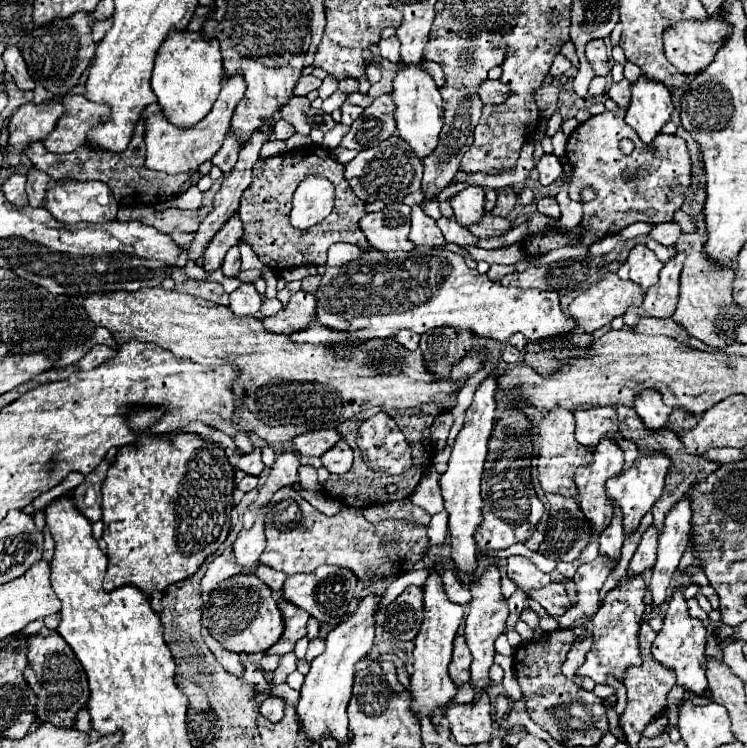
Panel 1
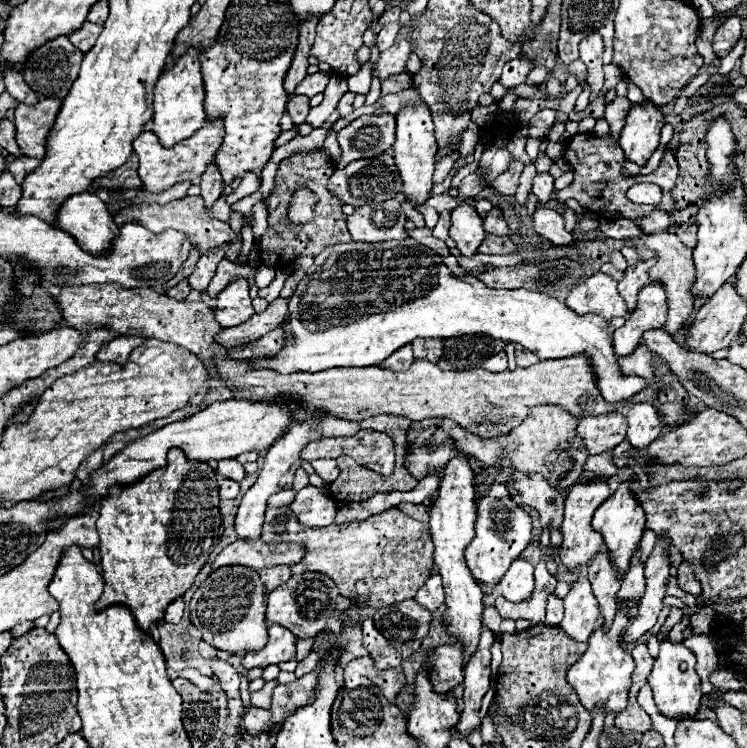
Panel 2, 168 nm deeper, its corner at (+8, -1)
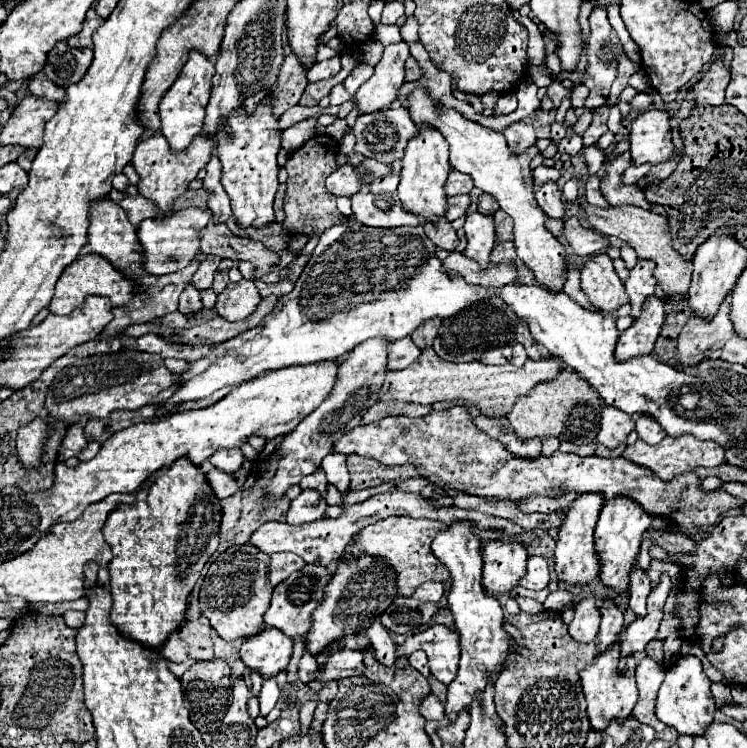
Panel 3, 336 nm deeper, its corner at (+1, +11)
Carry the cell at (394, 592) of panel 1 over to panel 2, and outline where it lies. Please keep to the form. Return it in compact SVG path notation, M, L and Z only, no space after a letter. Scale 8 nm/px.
M364 620L362 624L362 630L364 630L364 648L368 650L368 654L372 656L376 668L380 670L386 670L390 666L400 666L402 658L400 654L388 644L388 640L376 630L372 620Z

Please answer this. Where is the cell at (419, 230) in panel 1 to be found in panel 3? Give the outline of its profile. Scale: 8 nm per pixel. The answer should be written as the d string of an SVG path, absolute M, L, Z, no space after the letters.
M445 218L437 220L437 222L425 222L423 224L425 234L435 242L435 246L445 248L445 250L455 250L459 244L459 238L455 234L455 230L451 228L451 222L447 222Z

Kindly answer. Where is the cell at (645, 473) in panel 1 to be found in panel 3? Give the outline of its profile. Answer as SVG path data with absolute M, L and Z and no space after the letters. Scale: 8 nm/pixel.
M615 496L605 502L597 528L595 528L595 540L597 540L597 554L601 556L601 582L605 586L615 588L617 592L627 592L629 588L629 572L631 566L637 560L639 546L643 540L645 530L651 526L651 516L631 498L627 496Z

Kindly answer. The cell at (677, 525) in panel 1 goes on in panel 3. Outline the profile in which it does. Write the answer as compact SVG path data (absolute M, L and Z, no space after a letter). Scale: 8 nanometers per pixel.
M663 574L659 578L659 584L651 590L649 600L647 600L647 616L637 618L631 622L623 634L621 642L621 654L629 656L633 652L641 652L649 640L657 636L661 618L663 618L663 604L671 592L671 578Z

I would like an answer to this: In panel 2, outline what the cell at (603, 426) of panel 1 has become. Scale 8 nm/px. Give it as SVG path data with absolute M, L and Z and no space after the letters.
M620 412L586 416L578 426L588 454L602 454L626 440L626 418Z

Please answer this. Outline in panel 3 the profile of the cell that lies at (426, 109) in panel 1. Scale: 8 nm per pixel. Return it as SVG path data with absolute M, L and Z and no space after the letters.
M421 124L417 128L417 136L413 136L407 142L401 164L403 164L403 170L401 170L401 182L399 182L399 200L403 208L413 214L423 214L429 222L437 222L445 214L443 184L451 170L447 140L431 124Z

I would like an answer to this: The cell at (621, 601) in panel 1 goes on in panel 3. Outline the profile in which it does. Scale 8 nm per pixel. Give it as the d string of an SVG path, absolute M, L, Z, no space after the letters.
M613 642L605 652L597 654L593 664L581 670L581 684L583 684L583 694L587 698L587 714L591 720L591 726L595 730L605 730L613 718L627 718L637 704L637 686L635 686L635 668L637 662L633 656L627 656L627 666L625 670L619 670L619 642Z

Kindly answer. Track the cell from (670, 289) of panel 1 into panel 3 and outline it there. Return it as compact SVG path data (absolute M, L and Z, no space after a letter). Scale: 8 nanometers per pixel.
M649 296L643 304L641 316L621 332L615 356L617 360L629 360L633 356L651 354L653 344L665 322L665 300Z

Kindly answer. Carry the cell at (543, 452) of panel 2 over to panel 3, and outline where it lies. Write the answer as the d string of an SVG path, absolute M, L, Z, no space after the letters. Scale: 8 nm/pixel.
M561 372L559 378L553 382L541 382L531 388L525 400L517 400L513 412L507 416L517 438L531 440L531 438L549 438L555 436L559 440L573 442L573 432L589 432L589 442L595 440L599 432L599 418L601 416L601 402L597 392L589 386L587 380L577 376L575 372Z

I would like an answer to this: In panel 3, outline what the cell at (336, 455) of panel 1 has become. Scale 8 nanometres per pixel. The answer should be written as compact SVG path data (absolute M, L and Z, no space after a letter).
M329 452L321 462L323 472L327 474L327 480L337 486L337 490L343 494L349 490L349 472L345 466L345 456L339 452Z

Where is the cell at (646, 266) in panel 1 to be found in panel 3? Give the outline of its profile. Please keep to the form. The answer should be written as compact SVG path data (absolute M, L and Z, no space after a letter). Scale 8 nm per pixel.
M639 260L635 264L635 268L629 272L629 278L625 282L625 290L631 298L631 316L637 318L639 312L641 312L641 306L645 302L647 296L653 294L655 290L655 278L653 278L653 268L655 268L655 262L653 260Z

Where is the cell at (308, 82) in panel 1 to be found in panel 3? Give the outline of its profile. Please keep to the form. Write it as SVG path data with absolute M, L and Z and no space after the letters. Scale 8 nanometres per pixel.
M340 55L313 64L313 66L309 68L309 72L307 72L307 80L309 80L309 82L319 82L319 80L325 80L325 78L335 76L339 70L341 70Z

